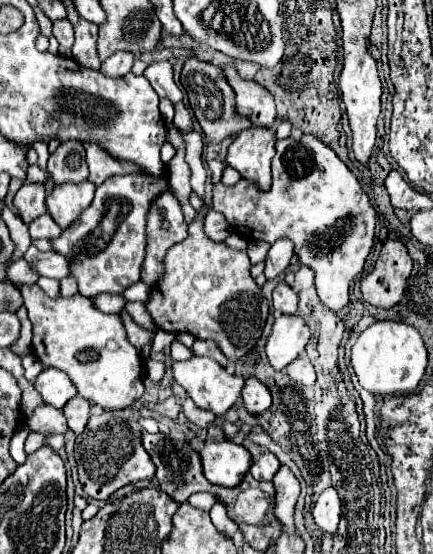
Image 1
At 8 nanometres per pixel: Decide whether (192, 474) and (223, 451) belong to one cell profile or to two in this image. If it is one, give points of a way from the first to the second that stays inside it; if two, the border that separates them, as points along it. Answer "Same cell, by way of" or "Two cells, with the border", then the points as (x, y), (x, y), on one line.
Two cells, with the border (200, 453), (204, 476), (208, 482), (216, 486), (235, 488), (242, 483), (244, 476), (249, 473)

